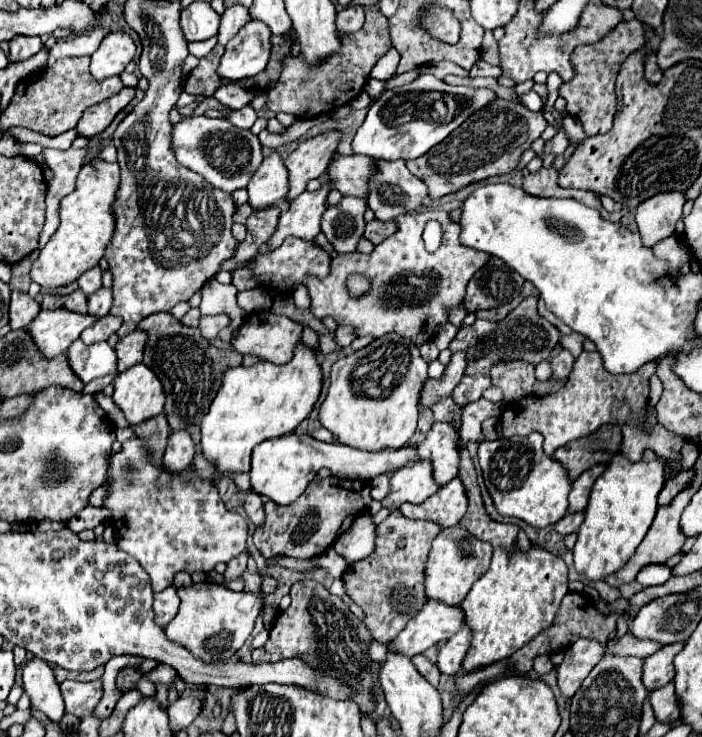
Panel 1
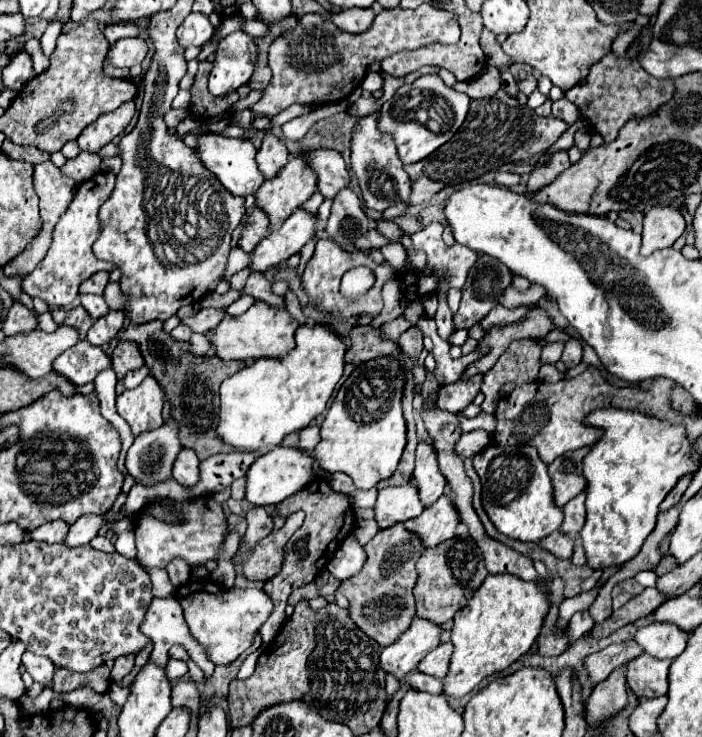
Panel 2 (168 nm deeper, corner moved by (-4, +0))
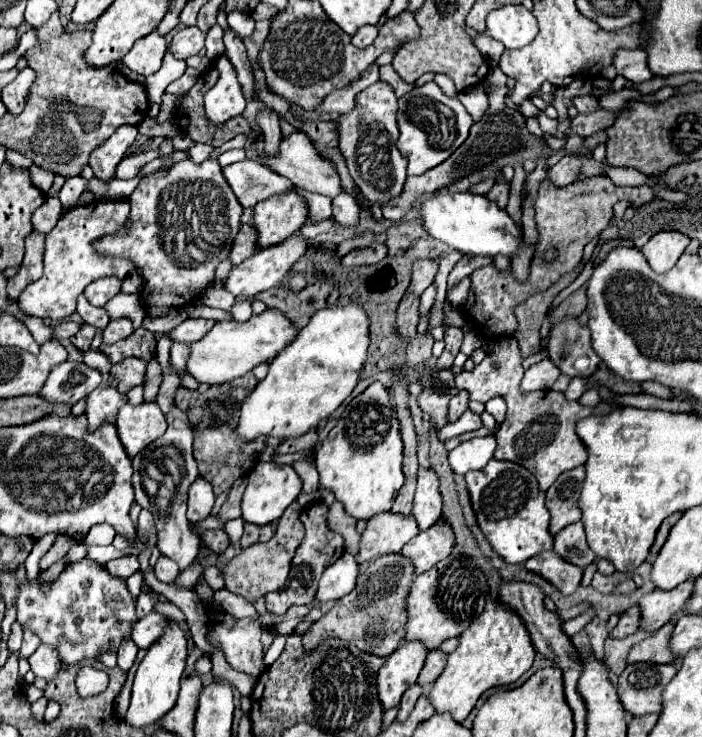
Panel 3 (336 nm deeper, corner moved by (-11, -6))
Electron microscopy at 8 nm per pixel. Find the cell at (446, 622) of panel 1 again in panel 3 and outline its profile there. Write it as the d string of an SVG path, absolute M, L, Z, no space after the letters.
M403 642L391 656L385 658L379 668L379 702L383 710L395 708L403 692L417 682L417 676L425 664L427 648L419 642Z

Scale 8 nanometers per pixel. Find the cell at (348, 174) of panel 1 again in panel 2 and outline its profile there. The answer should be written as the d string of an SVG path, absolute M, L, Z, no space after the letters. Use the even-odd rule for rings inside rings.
M312 150L304 154L308 158L308 164L316 170L320 182L318 190L322 192L324 198L334 198L340 190L348 188L350 184L350 172L346 168L346 162L340 152L336 150ZM322 174L324 174L324 184L322 184Z

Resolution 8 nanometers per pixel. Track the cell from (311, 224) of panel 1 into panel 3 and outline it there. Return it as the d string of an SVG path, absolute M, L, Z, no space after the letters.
M293 234L289 236L285 242L277 244L277 246L269 246L269 248L259 248L257 254L249 256L247 260L243 260L239 266L233 266L233 270L229 272L229 276L223 280L223 288L227 292L231 292L233 296L237 298L253 298L255 294L263 292L263 290L269 290L273 286L277 286L277 282L281 282L287 272L291 270L291 266L305 254L307 250L307 242L303 236L299 234Z

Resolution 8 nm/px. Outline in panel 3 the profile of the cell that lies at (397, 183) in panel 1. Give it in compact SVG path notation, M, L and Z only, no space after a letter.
M377 80L355 100L355 108L349 114L341 114L337 120L339 150L347 162L349 174L365 194L365 198L375 204L385 204L391 198L399 196L405 184L407 160L397 150L397 96L387 82Z

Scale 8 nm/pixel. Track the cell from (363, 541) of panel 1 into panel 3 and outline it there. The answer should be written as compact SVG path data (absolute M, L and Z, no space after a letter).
M345 552L335 564L331 564L321 580L319 580L319 588L315 594L315 600L319 604L325 604L329 600L339 600L345 594L349 594L355 588L357 582L357 574L359 574L359 566L353 558L353 554Z

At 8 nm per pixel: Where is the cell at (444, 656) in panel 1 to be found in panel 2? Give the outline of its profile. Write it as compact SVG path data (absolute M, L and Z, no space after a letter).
M452 642L440 644L436 650L432 650L430 654L426 654L422 658L422 662L418 664L418 670L426 672L426 674L432 674L432 676L442 680L448 674L450 656L452 656Z

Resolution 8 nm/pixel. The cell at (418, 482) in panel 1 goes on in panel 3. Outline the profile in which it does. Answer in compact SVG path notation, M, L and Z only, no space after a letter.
M393 512L377 514L367 522L367 528L361 534L355 560L361 566L385 554L397 554L413 536L417 536L417 532L419 528L413 516Z

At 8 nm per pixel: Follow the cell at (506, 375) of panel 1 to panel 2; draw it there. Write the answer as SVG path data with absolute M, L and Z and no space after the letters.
M516 340L508 350L498 358L498 362L484 376L482 392L486 400L482 410L494 414L499 401L500 388L508 382L522 386L524 382L536 382L540 370L540 352L542 348L534 340Z

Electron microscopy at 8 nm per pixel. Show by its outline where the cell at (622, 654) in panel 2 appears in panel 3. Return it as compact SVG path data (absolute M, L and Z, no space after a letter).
M667 622L653 636L649 636L647 640L633 646L629 652L629 664L647 662L647 660L653 660L659 664L671 664L675 660L675 654L669 648L669 638L671 638L673 628L675 628L675 622Z

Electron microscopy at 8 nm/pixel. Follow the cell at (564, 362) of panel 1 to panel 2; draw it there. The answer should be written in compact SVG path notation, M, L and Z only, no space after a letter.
M572 338L572 340L566 342L566 348L562 352L562 362L564 362L566 368L572 368L580 360L582 360L582 346L580 346L580 342L576 338Z

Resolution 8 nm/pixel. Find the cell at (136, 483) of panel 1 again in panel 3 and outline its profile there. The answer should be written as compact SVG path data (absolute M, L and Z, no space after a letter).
M161 556L155 564L155 576L157 576L157 580L161 580L165 584L173 584L177 578L177 572L179 572L177 564L167 556Z

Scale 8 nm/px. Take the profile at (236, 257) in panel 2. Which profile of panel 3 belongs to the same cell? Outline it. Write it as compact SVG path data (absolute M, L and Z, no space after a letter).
M237 300L237 302L233 304L233 308L231 308L231 316L233 316L235 320L239 320L239 322L249 320L251 314L253 314L253 310L251 310L251 304L249 304L249 302L241 302L241 300Z

